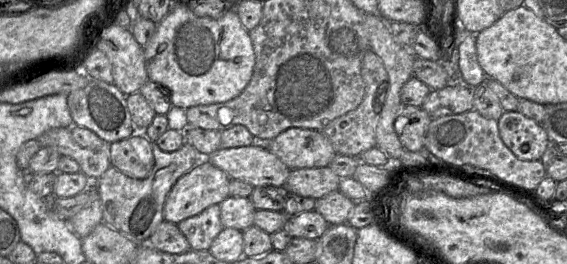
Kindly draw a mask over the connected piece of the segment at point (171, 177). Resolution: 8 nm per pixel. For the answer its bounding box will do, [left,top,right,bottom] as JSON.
[92,142,198,244]

